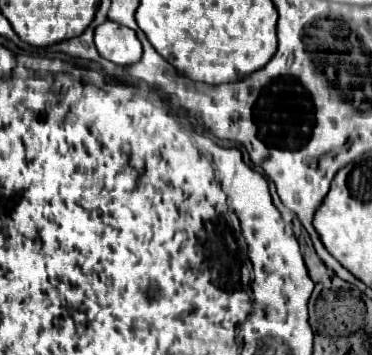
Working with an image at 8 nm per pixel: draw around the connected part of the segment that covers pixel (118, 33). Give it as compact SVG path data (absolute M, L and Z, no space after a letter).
M105 21L95 29L95 47L101 57L117 65L133 65L143 55L141 41L135 31L115 21Z

